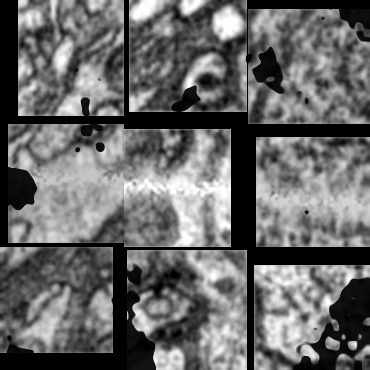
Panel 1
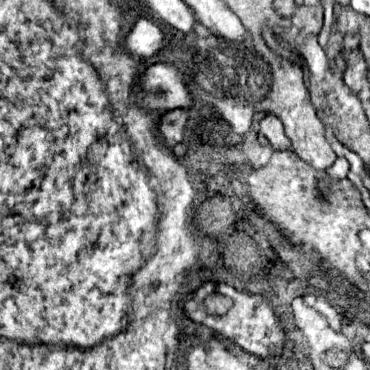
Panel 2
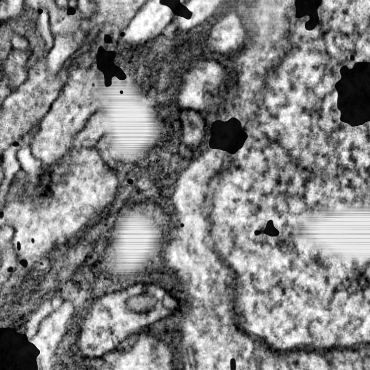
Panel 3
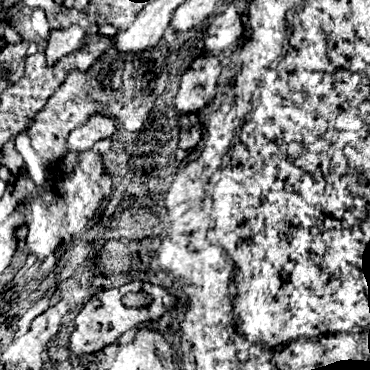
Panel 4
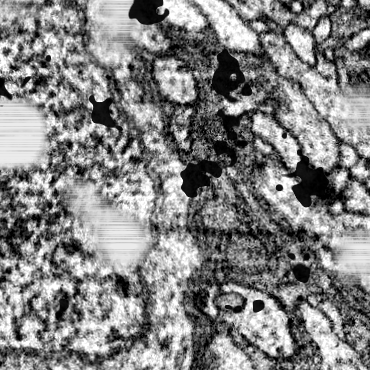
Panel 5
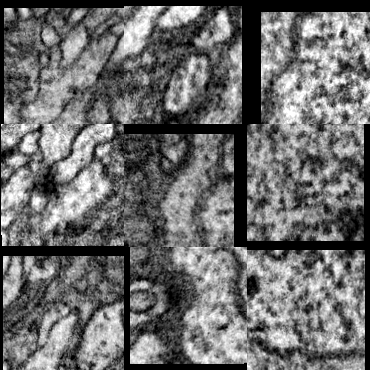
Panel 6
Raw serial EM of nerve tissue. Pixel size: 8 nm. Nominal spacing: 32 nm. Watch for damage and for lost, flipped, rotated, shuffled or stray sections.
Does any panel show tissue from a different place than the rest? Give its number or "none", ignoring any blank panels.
none

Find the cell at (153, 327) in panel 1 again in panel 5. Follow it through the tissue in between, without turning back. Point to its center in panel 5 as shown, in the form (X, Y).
(261, 322)

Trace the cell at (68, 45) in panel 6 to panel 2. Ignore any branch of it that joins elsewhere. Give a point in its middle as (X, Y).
(314, 57)

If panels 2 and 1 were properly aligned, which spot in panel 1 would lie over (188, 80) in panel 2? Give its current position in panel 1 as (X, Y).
(179, 68)

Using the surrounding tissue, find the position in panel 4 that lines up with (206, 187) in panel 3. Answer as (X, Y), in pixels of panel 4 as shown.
(207, 186)

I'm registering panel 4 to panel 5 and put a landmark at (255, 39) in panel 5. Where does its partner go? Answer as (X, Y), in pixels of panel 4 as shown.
(116, 40)

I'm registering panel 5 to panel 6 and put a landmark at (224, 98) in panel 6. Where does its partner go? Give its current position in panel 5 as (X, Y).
(142, 94)

